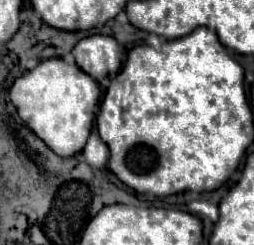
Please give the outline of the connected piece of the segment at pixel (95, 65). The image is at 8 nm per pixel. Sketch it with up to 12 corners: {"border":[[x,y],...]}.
{"border":[[89,35],[73,47],[77,65],[93,79],[119,71],[119,43]]}

